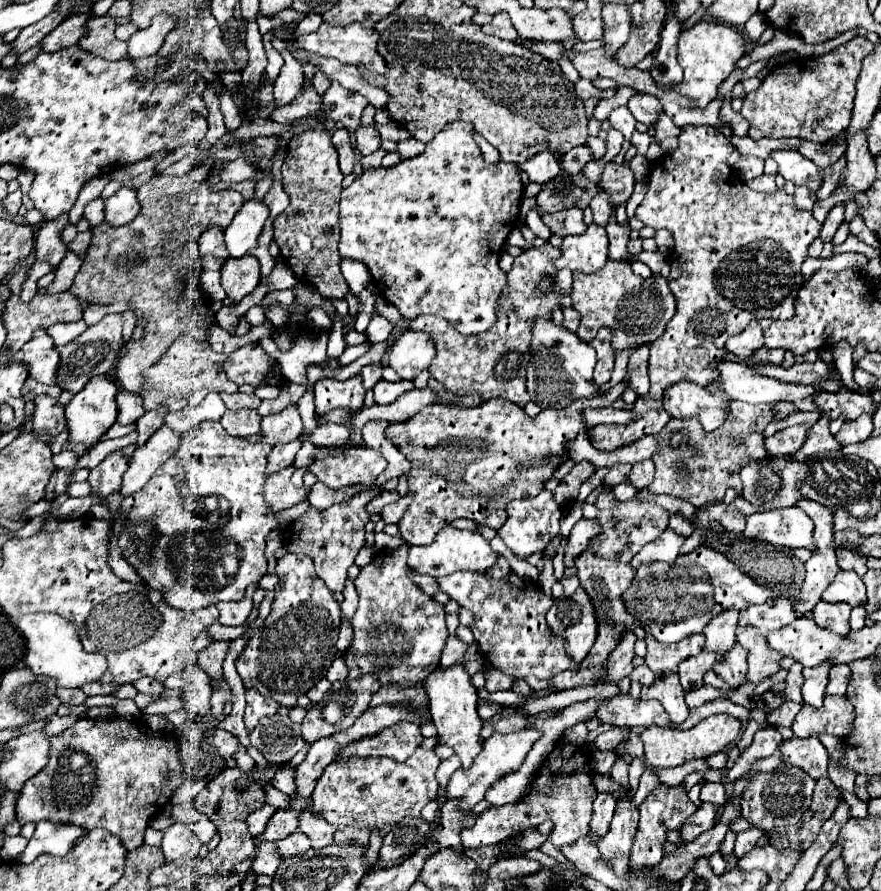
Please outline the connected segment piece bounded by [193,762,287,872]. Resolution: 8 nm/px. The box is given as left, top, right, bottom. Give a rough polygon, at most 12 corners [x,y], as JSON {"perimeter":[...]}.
{"perimeter":[[287,764],[225,768],[193,806],[219,828],[209,870],[231,870],[255,850],[245,818]]}

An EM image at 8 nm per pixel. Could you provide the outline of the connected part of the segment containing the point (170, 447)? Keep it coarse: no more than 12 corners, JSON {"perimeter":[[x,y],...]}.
{"perimeter":[[163,426],[137,448],[119,488],[141,490],[175,452],[177,432]]}

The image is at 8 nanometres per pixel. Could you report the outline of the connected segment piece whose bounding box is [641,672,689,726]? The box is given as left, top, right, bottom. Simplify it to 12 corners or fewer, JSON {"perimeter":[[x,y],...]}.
{"perimeter":[[657,672],[643,686],[643,700],[659,700],[673,724],[681,724],[689,708],[679,676]]}

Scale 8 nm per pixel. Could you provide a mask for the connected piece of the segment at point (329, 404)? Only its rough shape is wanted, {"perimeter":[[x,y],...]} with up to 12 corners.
{"perimeter":[[361,374],[345,382],[321,378],[317,414],[363,408]]}

